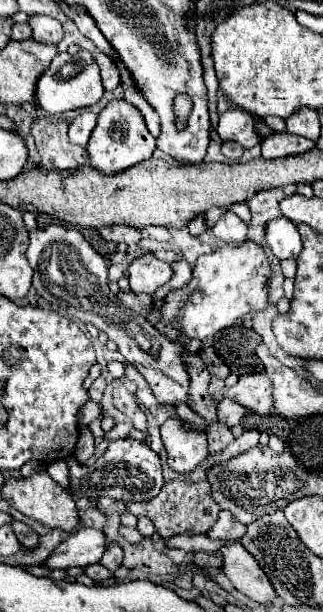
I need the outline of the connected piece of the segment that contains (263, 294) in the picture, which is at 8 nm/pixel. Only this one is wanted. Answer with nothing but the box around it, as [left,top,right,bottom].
[155,241,271,343]

